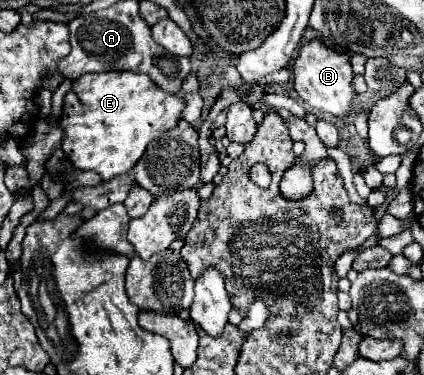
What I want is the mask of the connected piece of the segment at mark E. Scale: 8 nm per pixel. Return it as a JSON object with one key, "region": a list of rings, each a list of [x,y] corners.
{"region":[[[83,74],[73,82],[73,90],[65,96],[65,116],[61,118],[65,136],[61,148],[75,168],[95,170],[103,180],[111,180],[119,174],[131,172],[147,144],[177,126],[177,120],[183,118],[183,108],[185,98],[181,94],[163,92],[145,74]]]}

